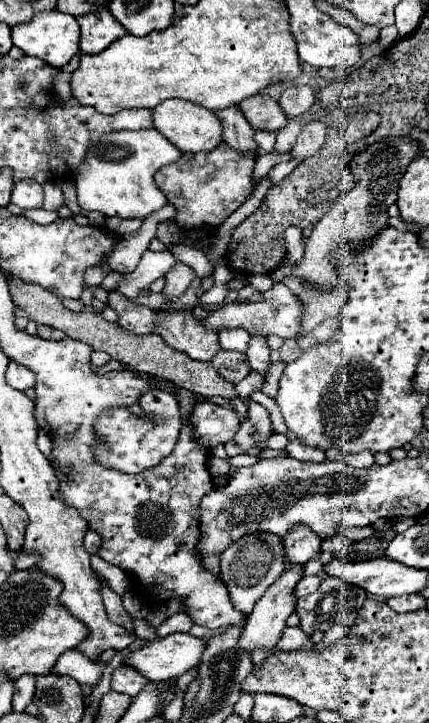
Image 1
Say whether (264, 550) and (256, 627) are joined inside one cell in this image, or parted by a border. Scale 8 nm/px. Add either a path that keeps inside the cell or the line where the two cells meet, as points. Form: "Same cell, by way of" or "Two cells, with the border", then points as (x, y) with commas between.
Two cells, with the border (247, 616), (250, 616), (250, 613), (254, 610), (258, 599), (261, 599), (264, 593), (276, 581), (279, 581), (285, 568)

